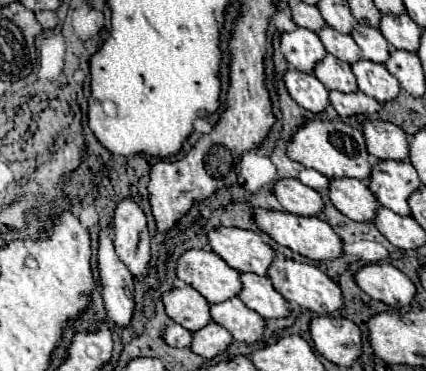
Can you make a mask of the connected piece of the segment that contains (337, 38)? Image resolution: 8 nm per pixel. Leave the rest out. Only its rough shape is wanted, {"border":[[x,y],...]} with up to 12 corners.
{"border":[[332,26],[316,32],[324,48],[336,58],[354,64],[360,58],[350,34]]}

